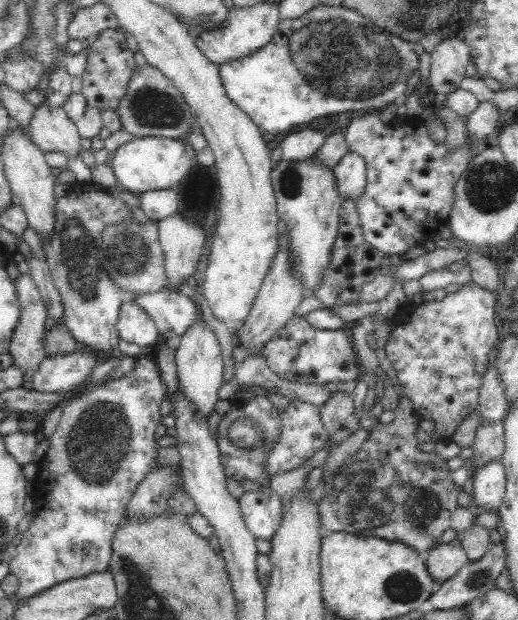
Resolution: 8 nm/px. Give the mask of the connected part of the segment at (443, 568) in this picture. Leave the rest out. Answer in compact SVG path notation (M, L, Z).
M461 538L450 543L440 543L430 550L425 566L430 579L437 585L454 577L459 569L468 564L468 558L461 544Z

